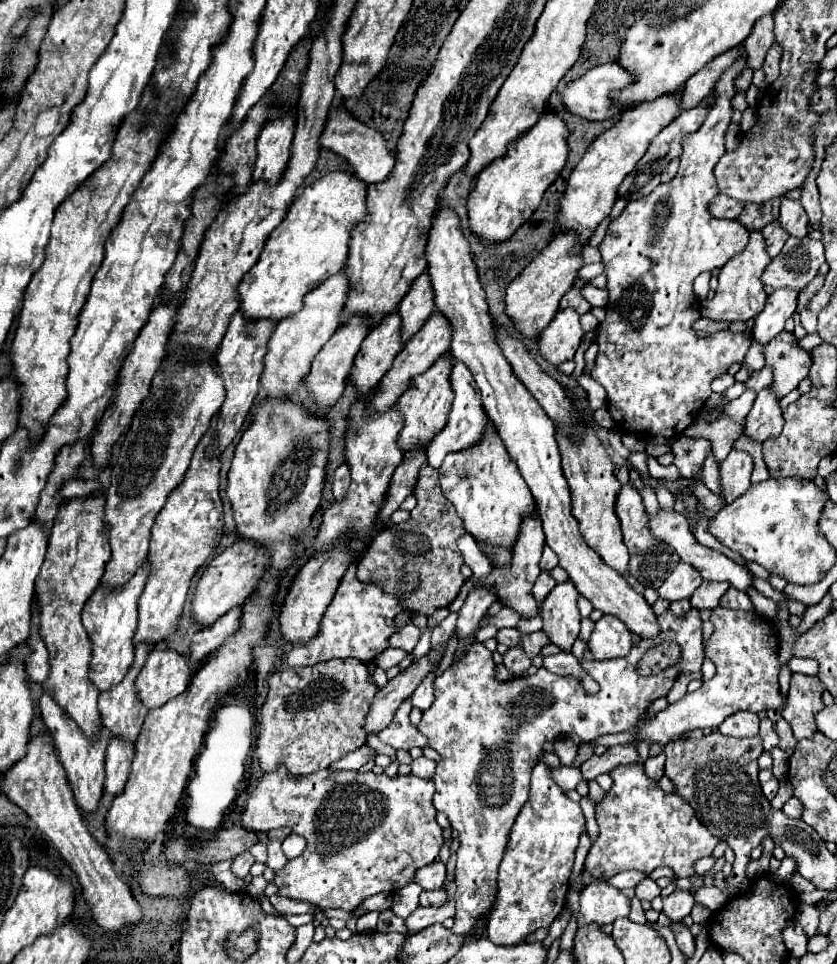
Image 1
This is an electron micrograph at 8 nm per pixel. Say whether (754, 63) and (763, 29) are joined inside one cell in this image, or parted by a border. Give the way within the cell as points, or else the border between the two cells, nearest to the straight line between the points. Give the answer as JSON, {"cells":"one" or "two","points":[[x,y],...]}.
{"cells":"one","points":[[754,42]]}

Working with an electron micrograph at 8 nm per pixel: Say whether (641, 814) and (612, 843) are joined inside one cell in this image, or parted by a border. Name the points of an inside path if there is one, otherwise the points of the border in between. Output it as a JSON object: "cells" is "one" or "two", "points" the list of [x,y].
{"cells":"one","points":[[636,839]]}

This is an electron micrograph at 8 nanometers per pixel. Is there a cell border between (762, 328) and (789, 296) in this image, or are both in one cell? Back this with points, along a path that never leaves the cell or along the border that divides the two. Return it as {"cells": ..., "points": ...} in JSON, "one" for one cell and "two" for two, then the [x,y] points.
{"cells":"one","points":[[762,327],[778,315]]}

